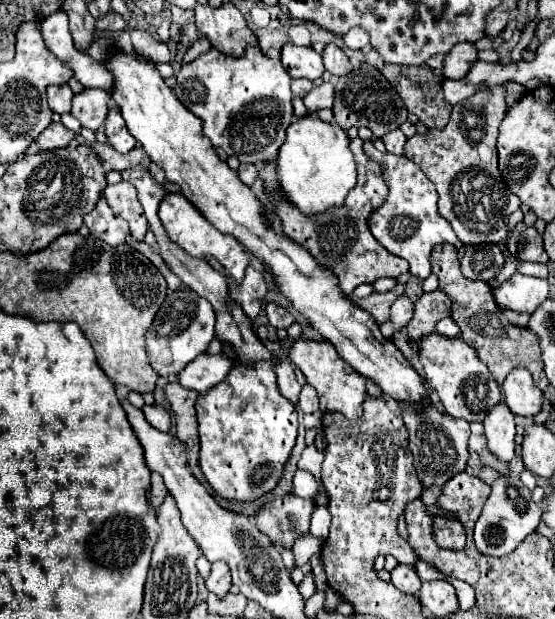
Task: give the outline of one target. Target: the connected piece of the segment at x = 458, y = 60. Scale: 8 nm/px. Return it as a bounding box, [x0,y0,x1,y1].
[443,42,477,78]

